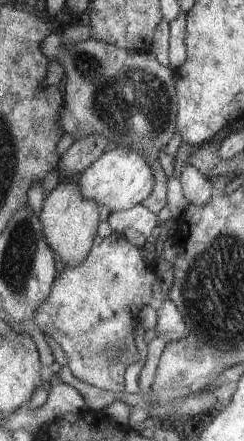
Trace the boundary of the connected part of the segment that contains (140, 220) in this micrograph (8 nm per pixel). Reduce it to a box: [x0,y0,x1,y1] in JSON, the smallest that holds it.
[107,204,158,244]

